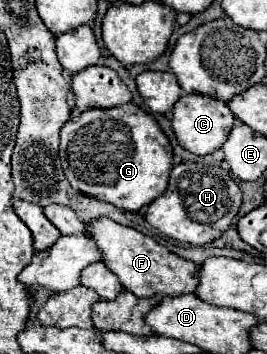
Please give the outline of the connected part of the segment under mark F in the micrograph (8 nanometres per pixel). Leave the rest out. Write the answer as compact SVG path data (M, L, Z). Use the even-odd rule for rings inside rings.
M99 218L97 222L87 224L89 236L97 242L99 250L105 254L103 262L105 266L119 276L123 288L127 292L133 292L139 298L151 298L155 294L163 296L181 296L195 292L199 286L199 266L195 262L189 262L185 258L179 258L177 254L169 252L165 246L157 244L149 236L113 222L111 218Z

